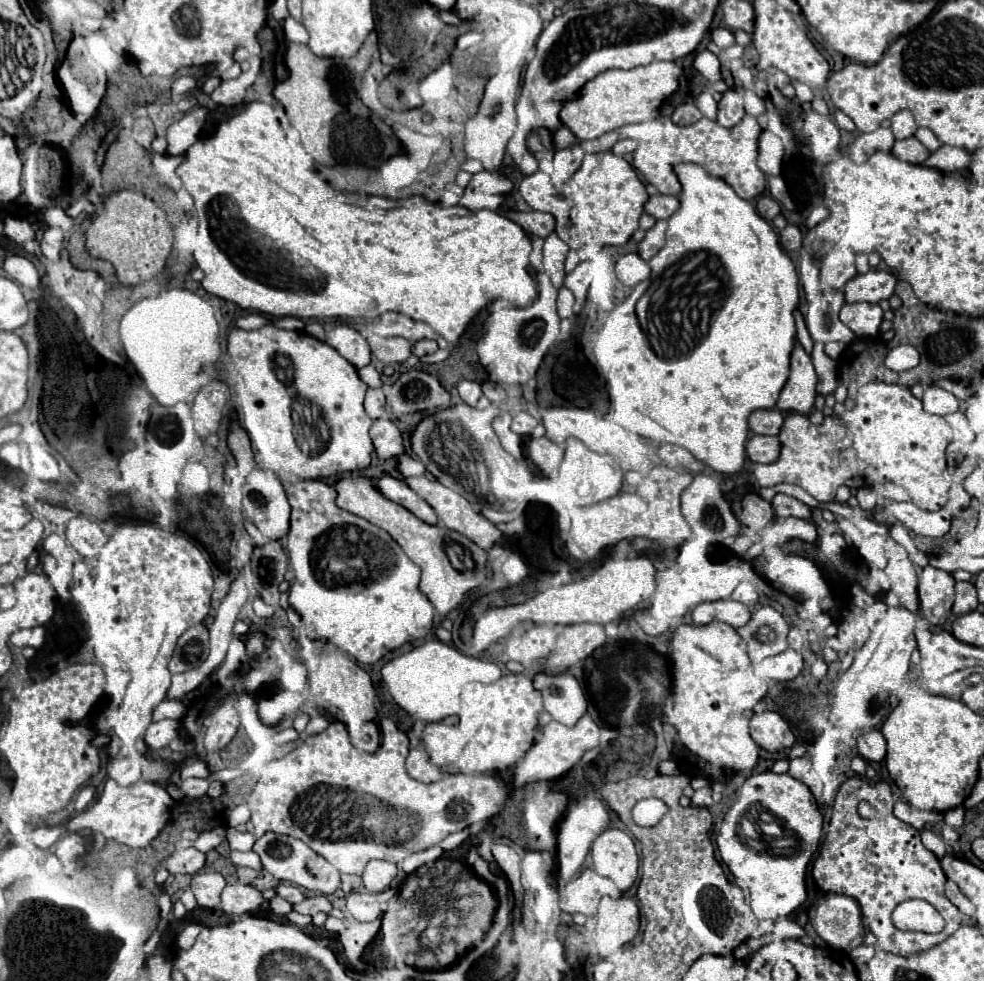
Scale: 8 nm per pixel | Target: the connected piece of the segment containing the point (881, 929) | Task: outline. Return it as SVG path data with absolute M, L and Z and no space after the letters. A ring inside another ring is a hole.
M851 776L839 788L831 806L831 816L825 824L819 852L811 862L811 878L821 892L845 894L859 902L863 926L877 938L877 946L881 950L907 956L945 940L959 928L963 914L945 898L943 884L947 878L941 862L921 844L919 832L891 816L891 810L893 796L887 782L867 784L861 780L861 776ZM861 800L867 800L877 808L877 816L873 820L863 820L857 816L857 804ZM907 898L927 900L943 916L945 930L921 932L895 928L891 922L891 912Z

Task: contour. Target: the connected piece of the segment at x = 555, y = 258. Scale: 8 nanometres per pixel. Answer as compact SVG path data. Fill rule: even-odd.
M551 232L543 240L543 270L549 274L555 288L563 284L563 278L565 278L563 262L567 254L569 254L569 246L563 240L559 240L555 232Z

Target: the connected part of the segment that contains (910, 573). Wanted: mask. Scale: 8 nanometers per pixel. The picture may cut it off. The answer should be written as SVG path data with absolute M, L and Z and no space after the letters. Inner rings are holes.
M885 538L885 560L885 574L891 580L891 590L899 596L907 610L917 612L917 572L907 550L893 538Z

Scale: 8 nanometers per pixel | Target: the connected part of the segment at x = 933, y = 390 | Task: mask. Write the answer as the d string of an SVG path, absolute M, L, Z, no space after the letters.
M933 384L925 386L925 394L923 394L923 406L929 414L939 414L945 416L949 412L955 412L961 408L961 402L955 398L955 394L937 388Z

